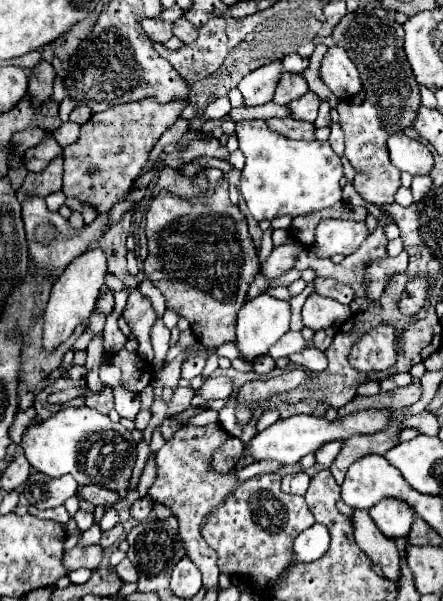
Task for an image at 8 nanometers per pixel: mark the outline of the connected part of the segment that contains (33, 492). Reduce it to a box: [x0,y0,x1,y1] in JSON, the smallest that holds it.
[22,472,76,510]

